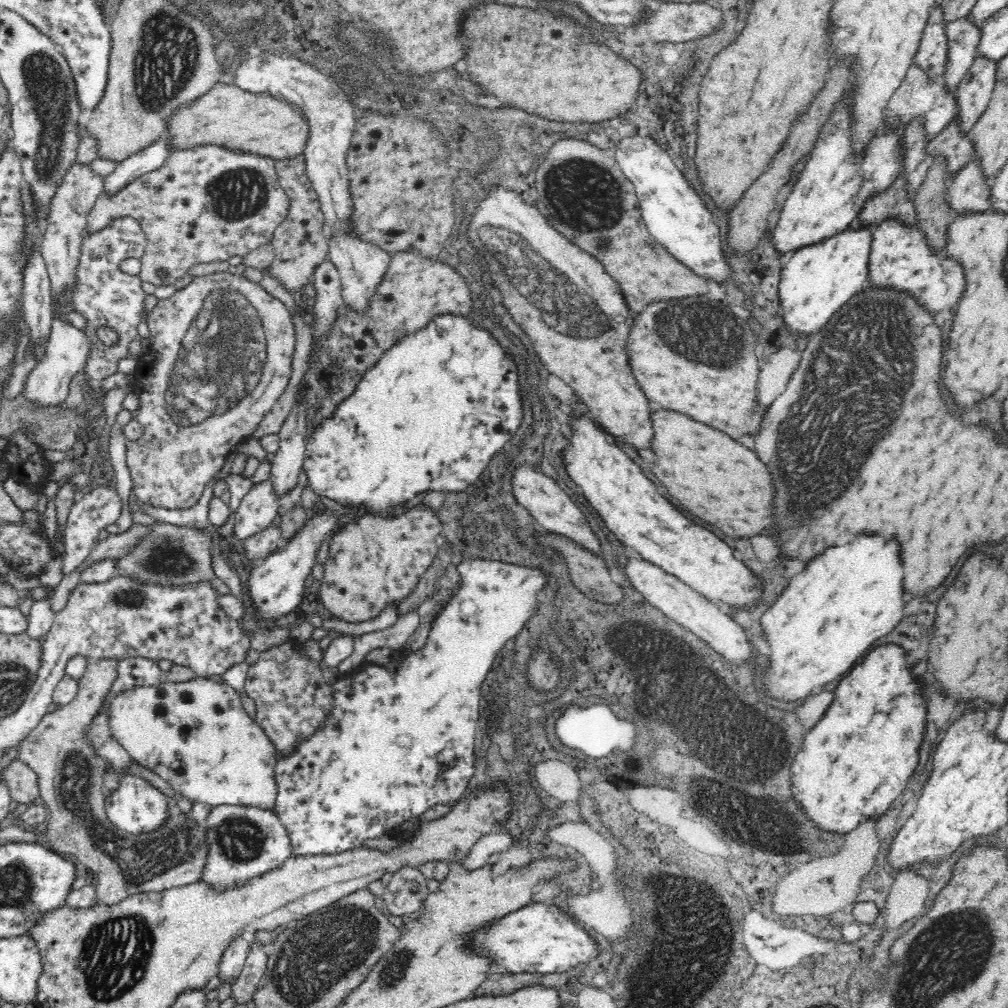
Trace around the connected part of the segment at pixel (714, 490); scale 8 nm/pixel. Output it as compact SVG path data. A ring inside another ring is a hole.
M672 410L654 412L654 474L690 514L718 526L724 534L746 538L774 526L774 484L758 454L722 430ZM766 526L766 528L764 528Z

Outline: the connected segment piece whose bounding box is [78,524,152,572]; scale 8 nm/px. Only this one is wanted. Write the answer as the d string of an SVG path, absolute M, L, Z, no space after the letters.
M132 524L126 532L122 534L114 534L114 536L108 536L106 540L100 540L96 542L96 546L92 548L90 556L86 558L86 562L78 568L80 572L90 566L90 562L96 562L96 560L102 560L102 558L124 558L128 556L132 550L138 548L138 544L152 532L152 524L150 526L144 526L144 524Z

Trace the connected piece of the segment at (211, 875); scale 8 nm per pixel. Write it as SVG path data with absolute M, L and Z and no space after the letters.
M216 806L208 814L206 822L210 856L202 880L220 888L276 870L292 856L292 842L286 834L286 828L272 810L260 810L254 806Z

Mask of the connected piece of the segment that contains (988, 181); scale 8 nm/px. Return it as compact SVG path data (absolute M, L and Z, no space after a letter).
M976 156L964 164L954 176L948 188L948 204L952 204L954 214L968 210L992 210L992 178L986 178L982 170L982 160Z

